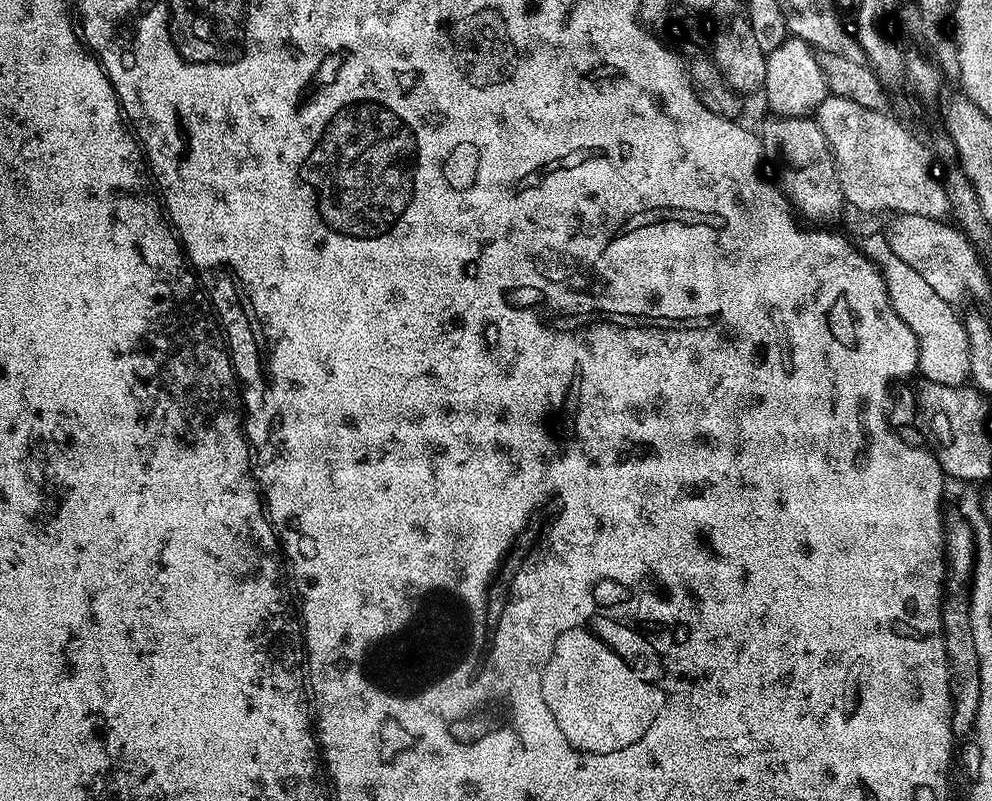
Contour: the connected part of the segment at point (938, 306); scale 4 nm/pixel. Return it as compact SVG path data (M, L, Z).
M874 232L862 243L864 255L882 272L887 283L888 296L895 312L914 332L919 342L918 370L927 383L963 387L970 378L969 340L966 325L955 312L906 262L895 254L887 235Z

